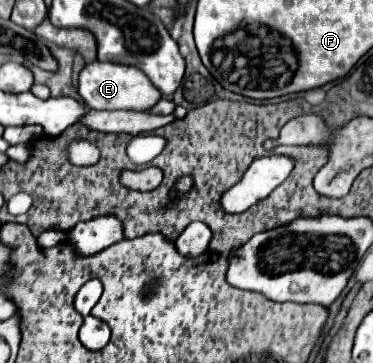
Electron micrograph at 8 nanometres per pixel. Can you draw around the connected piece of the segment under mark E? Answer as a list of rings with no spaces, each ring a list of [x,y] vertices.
[[[112,62],[86,64],[78,78],[78,94],[82,96],[84,104],[94,110],[140,110],[142,112],[154,106],[162,98],[144,72],[136,70],[134,66],[112,64]]]

